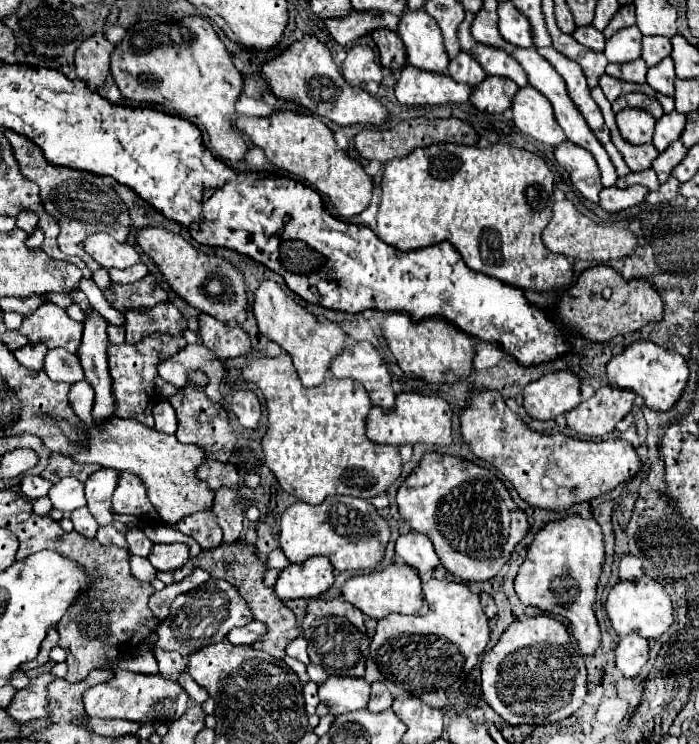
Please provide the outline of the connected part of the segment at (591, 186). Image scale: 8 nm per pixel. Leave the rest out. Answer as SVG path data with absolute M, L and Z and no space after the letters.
M565 140L559 146L555 146L555 160L569 172L573 186L585 198L589 198L591 202L599 202L599 190L603 188L599 168L595 158L587 150Z

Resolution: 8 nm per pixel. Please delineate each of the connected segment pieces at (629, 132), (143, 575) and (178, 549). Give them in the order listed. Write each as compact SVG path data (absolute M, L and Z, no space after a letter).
M627 108L617 114L617 126L627 142L649 144L655 128L655 118L651 118L651 114L647 114L645 110Z
M133 556L131 558L131 574L137 578L137 580L145 580L145 582L153 582L155 580L155 574L157 570L145 560L145 558L139 558L139 556Z
M153 544L147 560L163 572L181 568L189 560L189 548L185 544Z

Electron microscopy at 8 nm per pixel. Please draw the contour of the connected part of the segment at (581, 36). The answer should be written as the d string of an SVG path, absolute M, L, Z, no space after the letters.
M581 26L581 28L575 28L573 38L575 38L579 44L583 44L583 46L595 50L595 52L603 52L603 50L605 50L603 32L595 30L595 26Z

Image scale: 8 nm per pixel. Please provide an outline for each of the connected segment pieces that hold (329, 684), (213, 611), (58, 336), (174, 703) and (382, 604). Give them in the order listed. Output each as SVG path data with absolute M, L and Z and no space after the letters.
M329 676L327 682L319 686L319 698L335 716L361 710L369 702L369 684L363 678Z
M211 578L209 582L181 594L171 604L169 616L157 628L155 646L167 652L179 652L181 656L189 656L195 650L225 640L227 632L235 626L245 626L253 620L249 606L241 598L241 594L225 580Z
M43 304L33 314L23 318L19 326L19 334L27 336L31 344L43 342L47 348L65 348L69 352L77 352L81 344L83 326L73 322L67 312L55 304Z
M115 670L113 678L105 684L97 684L95 688L89 688L83 694L83 704L85 712L91 718L123 718L139 724L171 724L173 720L181 718L183 712L189 706L189 696L181 688L181 684L163 678L161 674L149 676L149 674L139 674L131 670Z
M395 562L393 566L381 572L371 572L365 576L349 578L343 584L343 598L373 620L385 618L385 614L419 614L425 604L419 574L403 562Z

